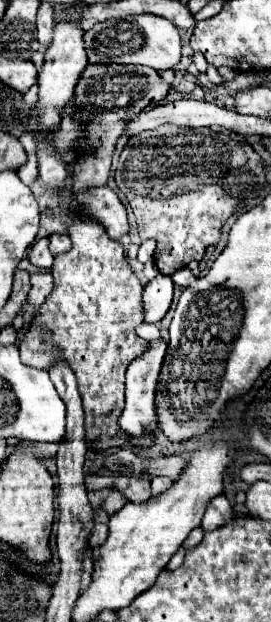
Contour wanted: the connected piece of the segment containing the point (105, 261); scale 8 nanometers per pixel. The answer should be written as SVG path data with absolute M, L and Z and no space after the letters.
M76 198L70 200L70 206L66 210L68 216L68 236L72 240L72 248L64 254L58 254L52 266L52 276L54 276L54 290L50 292L50 296L46 298L46 302L40 306L40 318L38 322L34 322L34 326L28 328L26 336L22 338L18 350L20 350L20 358L24 364L32 366L32 368L42 368L46 366L46 362L50 362L48 350L42 346L42 338L40 338L40 328L46 326L52 330L52 344L60 350L64 350L64 358L66 362L70 362L70 368L74 370L76 378L78 378L78 390L82 396L82 404L84 404L84 414L86 414L86 438L88 444L96 450L102 448L110 448L110 446L124 446L124 444L132 444L132 446L150 446L152 438L146 434L146 438L130 438L126 436L126 432L120 430L118 426L118 416L124 410L124 376L126 376L126 368L128 364L142 356L148 350L148 342L142 340L136 334L136 326L142 324L142 284L140 280L134 276L134 272L130 270L126 258L124 258L124 248L122 242L110 240L106 234L106 228L96 222L94 218L90 218L88 214L80 212L80 204Z

